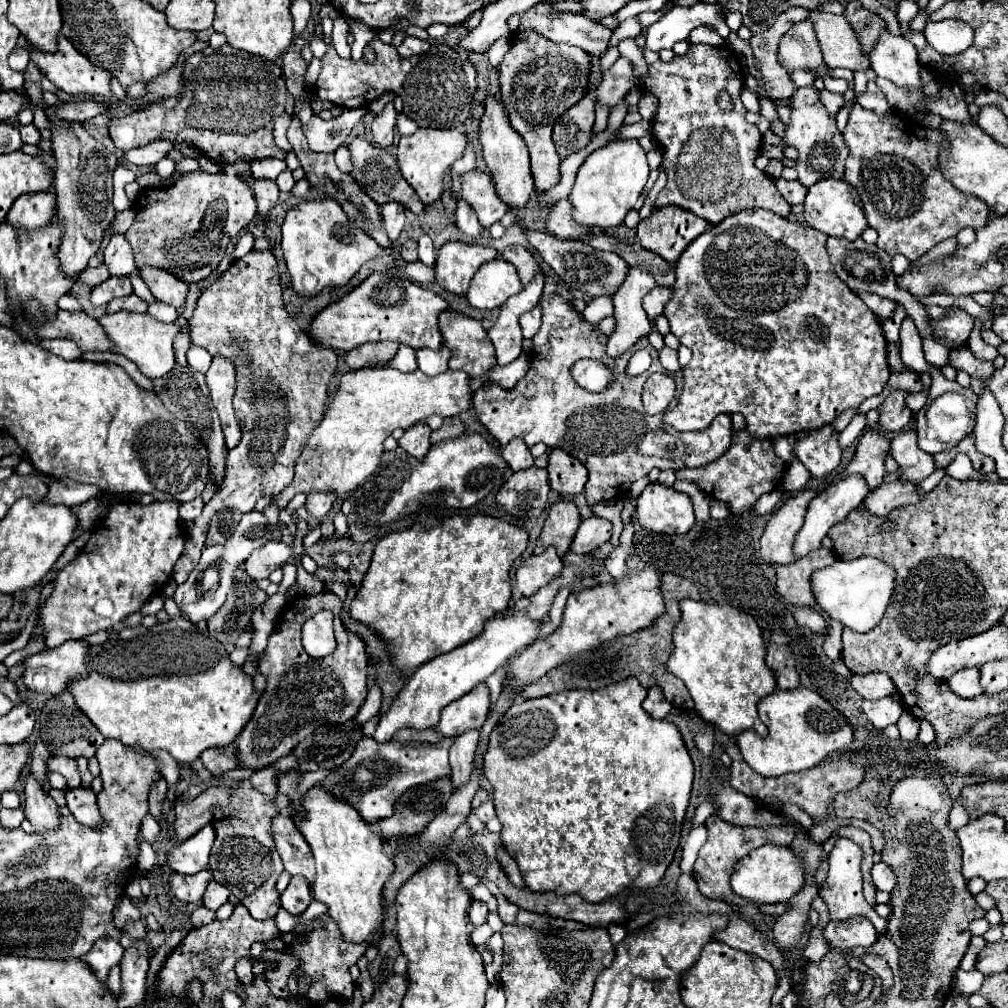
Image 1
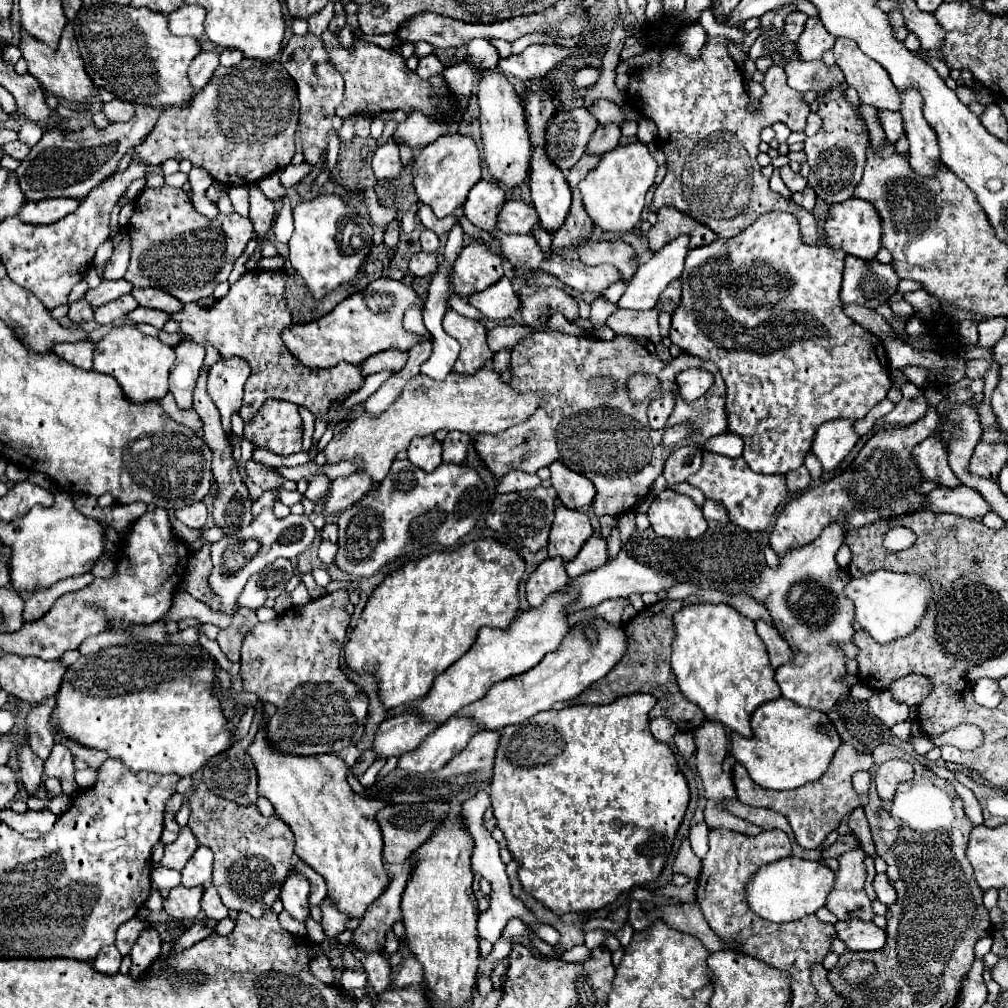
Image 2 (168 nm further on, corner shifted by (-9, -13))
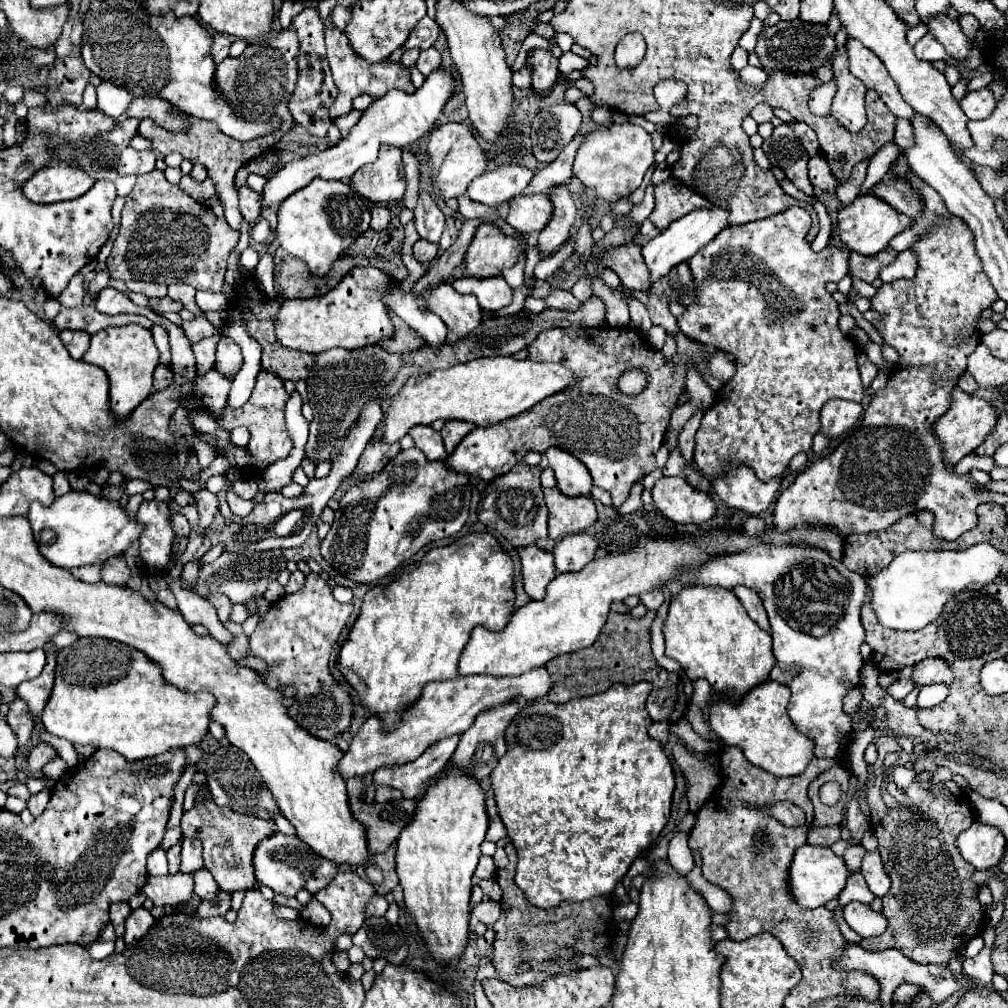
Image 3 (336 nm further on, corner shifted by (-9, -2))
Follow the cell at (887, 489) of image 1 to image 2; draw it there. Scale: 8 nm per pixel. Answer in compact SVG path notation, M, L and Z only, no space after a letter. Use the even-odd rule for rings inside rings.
M969 486L935 488L929 494L925 494L925 498L927 498L925 510L933 514L953 512L965 518L975 518L975 516L985 516L989 512L989 506L983 500L983 496Z

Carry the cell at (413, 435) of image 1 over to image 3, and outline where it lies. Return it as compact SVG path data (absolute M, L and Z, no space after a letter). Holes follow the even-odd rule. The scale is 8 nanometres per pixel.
M417 425L417 427L413 427L409 431L409 435L413 437L415 447L421 449L429 461L443 461L447 457L441 433L435 431L433 427L429 427L429 425Z

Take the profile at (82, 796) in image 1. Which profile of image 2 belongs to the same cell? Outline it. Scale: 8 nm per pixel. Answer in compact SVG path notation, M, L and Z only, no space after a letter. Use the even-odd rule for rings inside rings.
M57 796L57 798L51 798L51 802L49 802L51 812L55 812L57 816L67 812L69 806L71 806L71 798L67 798L67 796Z

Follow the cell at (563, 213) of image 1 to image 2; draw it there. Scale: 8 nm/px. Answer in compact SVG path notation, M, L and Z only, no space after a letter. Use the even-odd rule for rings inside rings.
M587 238L577 246L577 252L579 252L579 260L585 262L587 266L599 266L599 264L617 266L625 280L629 280L631 274L635 274L637 270L637 266L631 262L635 252L623 240L607 242L607 240Z

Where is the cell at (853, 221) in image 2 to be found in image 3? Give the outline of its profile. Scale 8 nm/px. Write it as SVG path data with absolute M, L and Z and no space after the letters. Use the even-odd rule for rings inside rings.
M865 195L865 197L857 197L851 205L845 205L839 215L837 215L837 235L843 241L843 245L849 251L861 253L861 255L877 255L879 251L883 251L889 241L899 235L901 231L905 231L911 225L911 219L895 209L891 209L883 199L875 197L875 195Z

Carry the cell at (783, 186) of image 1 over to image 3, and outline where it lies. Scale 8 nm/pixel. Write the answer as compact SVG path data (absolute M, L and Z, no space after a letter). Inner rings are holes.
M783 123L773 129L773 135L763 141L761 147L773 167L779 167L785 177L803 193L813 195L813 187L807 177L809 155L801 141L795 137L793 127Z

